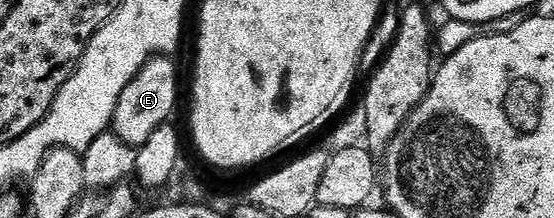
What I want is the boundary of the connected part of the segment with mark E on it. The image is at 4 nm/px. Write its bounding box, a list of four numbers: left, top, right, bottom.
[113,55,178,147]

